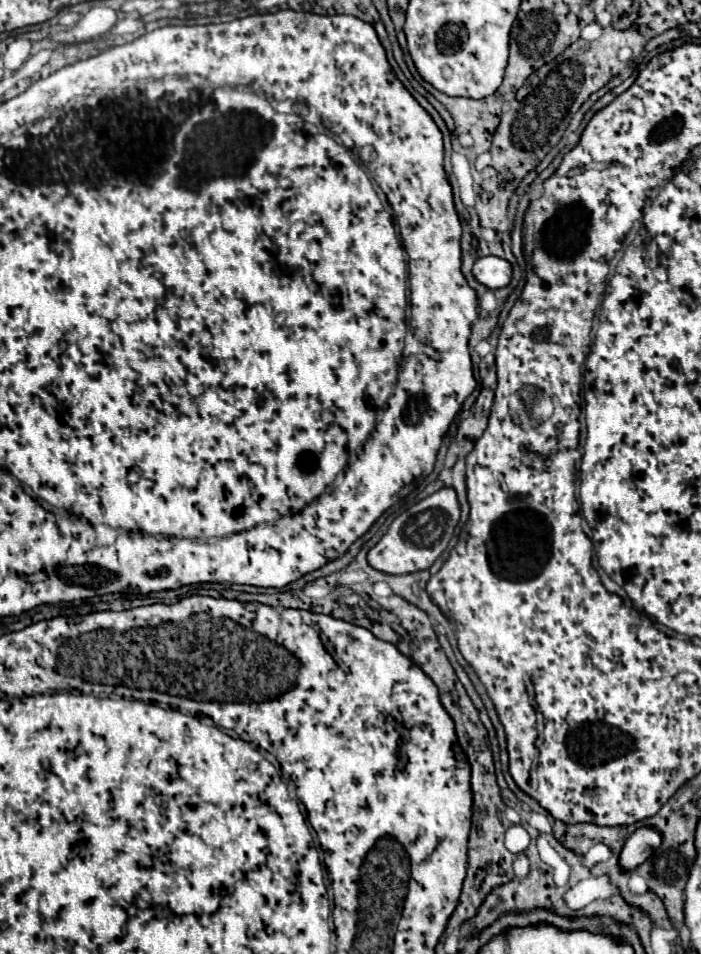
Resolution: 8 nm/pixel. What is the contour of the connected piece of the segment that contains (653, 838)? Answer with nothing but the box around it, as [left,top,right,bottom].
[620,827,662,869]

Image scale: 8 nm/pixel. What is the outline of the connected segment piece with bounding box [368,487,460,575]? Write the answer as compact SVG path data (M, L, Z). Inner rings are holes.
M442 487L440 491L422 499L420 503L416 503L414 507L410 507L408 511L404 511L392 521L388 533L380 539L380 543L374 549L370 549L368 563L374 569L390 573L390 575L402 575L402 573L428 569L440 557L440 553L448 547L458 521L460 521L458 495L452 487Z

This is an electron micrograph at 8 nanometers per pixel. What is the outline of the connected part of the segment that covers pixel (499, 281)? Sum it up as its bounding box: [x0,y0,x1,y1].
[472,257,512,289]

